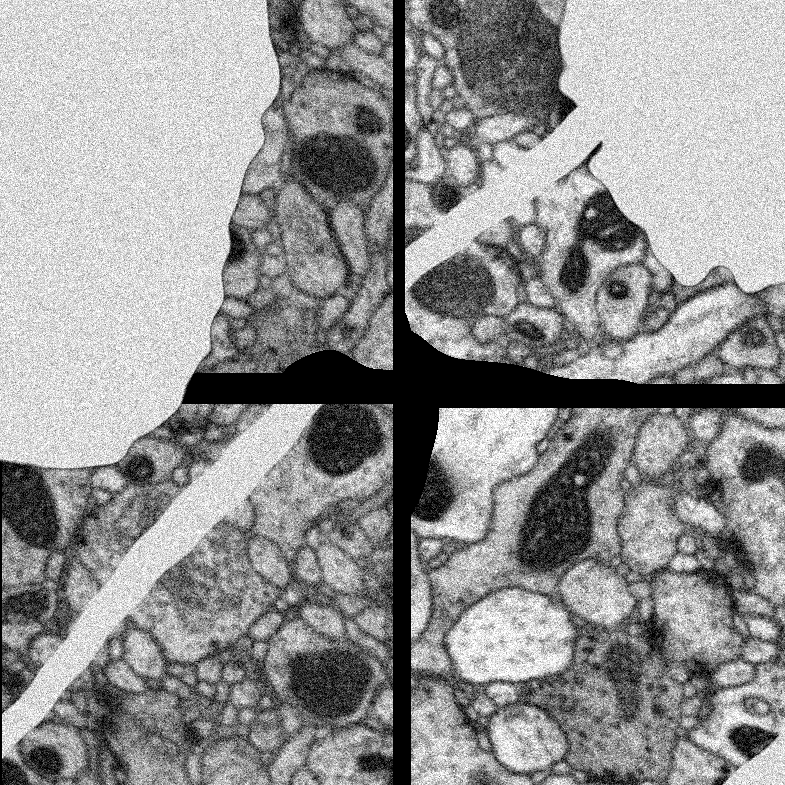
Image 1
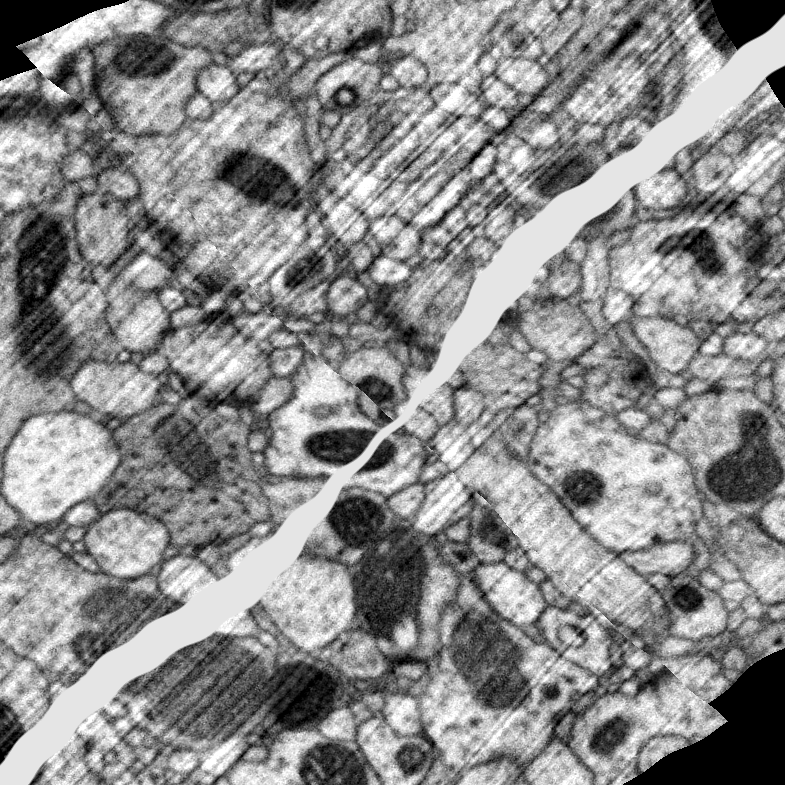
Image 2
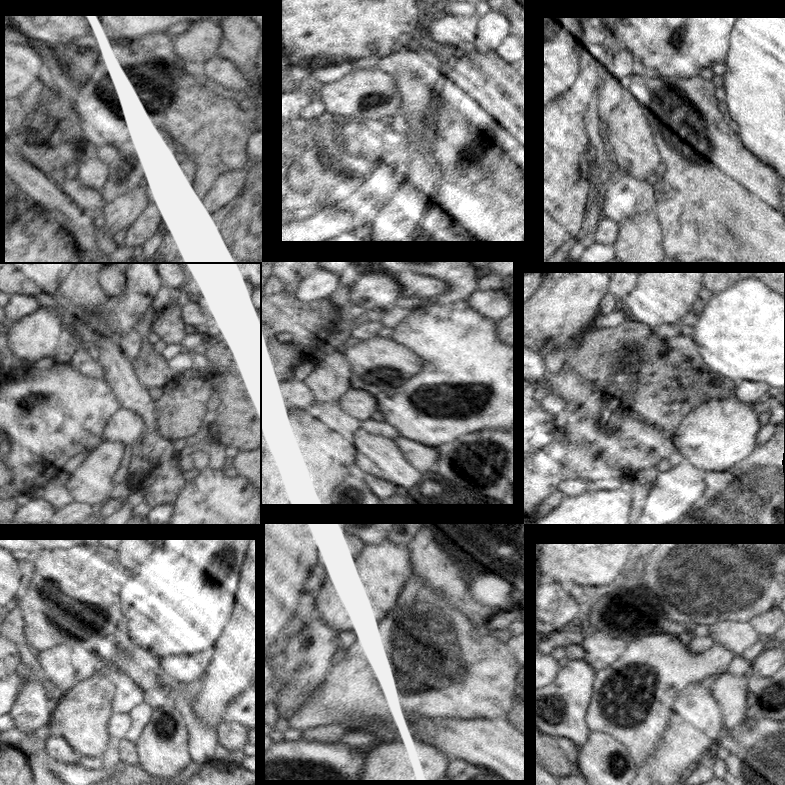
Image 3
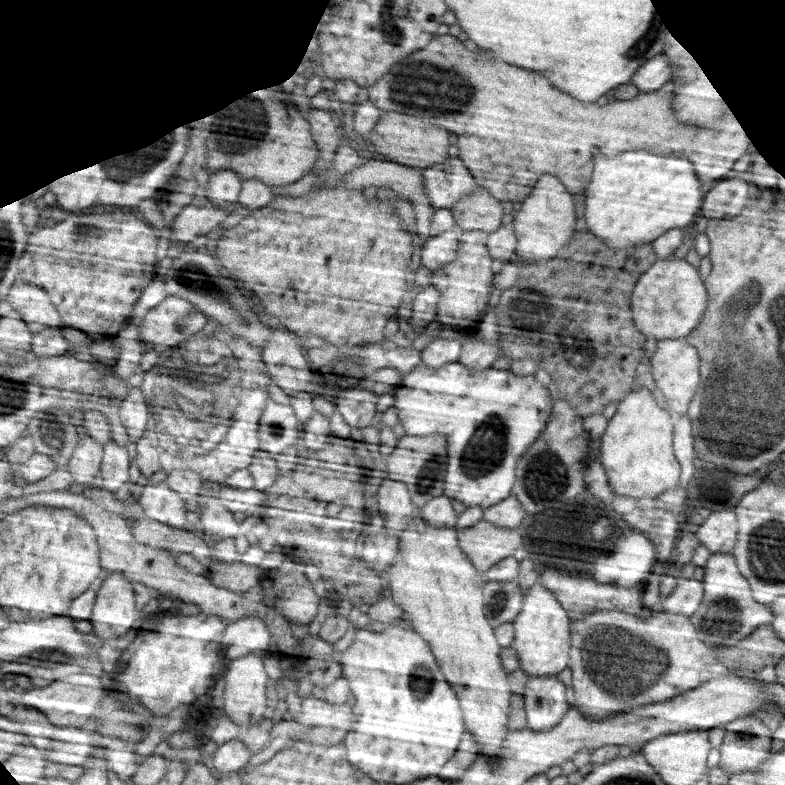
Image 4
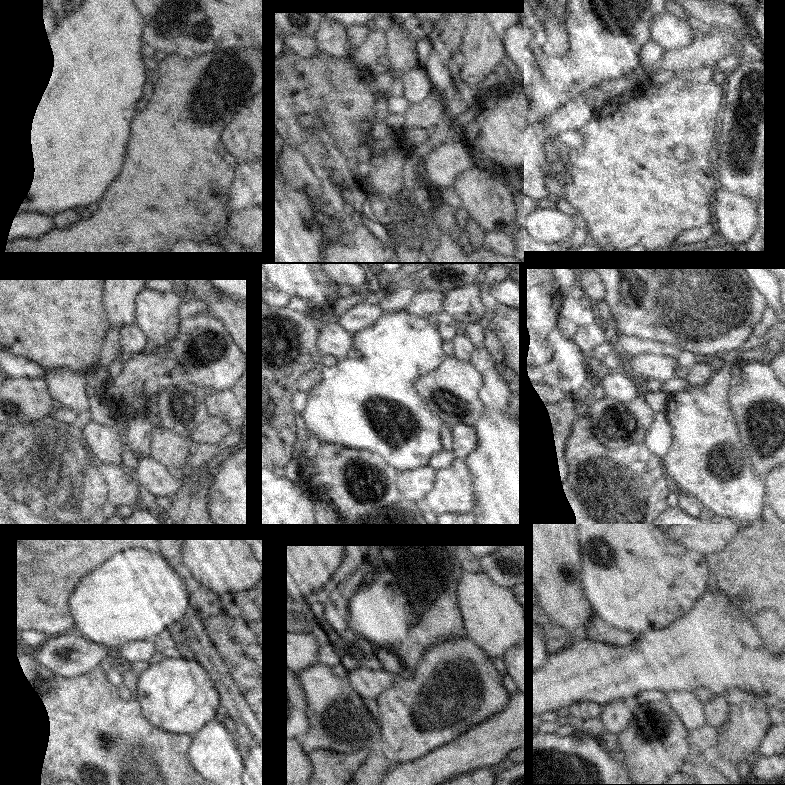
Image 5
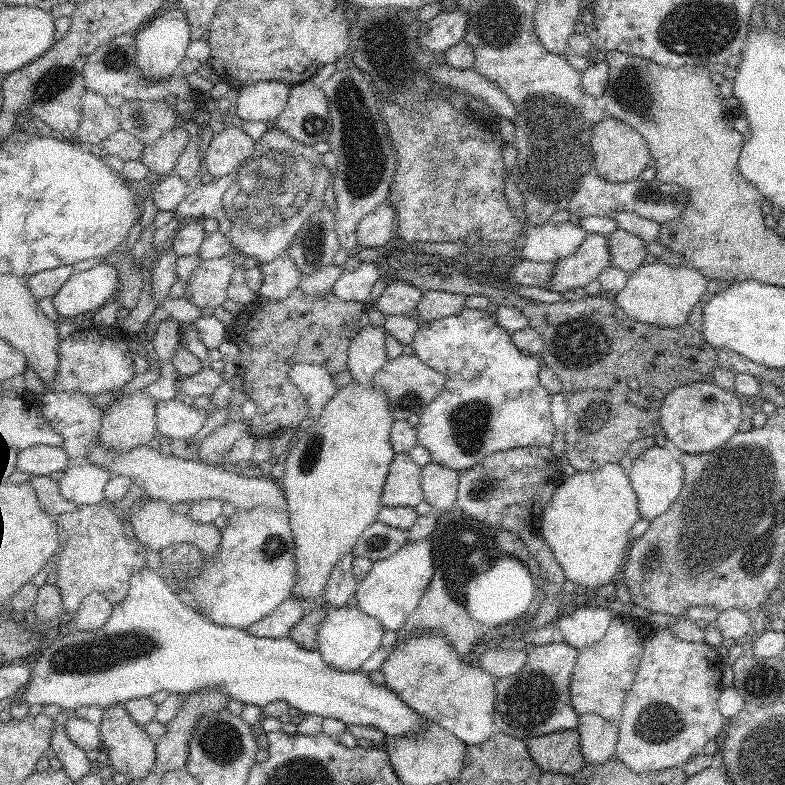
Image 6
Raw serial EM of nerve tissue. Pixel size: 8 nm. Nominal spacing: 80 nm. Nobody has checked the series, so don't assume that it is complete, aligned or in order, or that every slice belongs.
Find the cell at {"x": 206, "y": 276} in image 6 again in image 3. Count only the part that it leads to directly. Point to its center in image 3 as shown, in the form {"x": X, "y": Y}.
{"x": 167, "y": 324}

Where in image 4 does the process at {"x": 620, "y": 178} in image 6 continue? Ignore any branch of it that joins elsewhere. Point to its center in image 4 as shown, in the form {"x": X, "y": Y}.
{"x": 412, "y": 144}

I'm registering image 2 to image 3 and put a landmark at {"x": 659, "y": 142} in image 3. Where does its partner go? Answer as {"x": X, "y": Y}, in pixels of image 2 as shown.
{"x": 72, "y": 253}

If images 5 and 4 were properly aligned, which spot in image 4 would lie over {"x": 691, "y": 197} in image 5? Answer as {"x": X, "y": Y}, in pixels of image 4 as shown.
{"x": 311, "y": 319}

